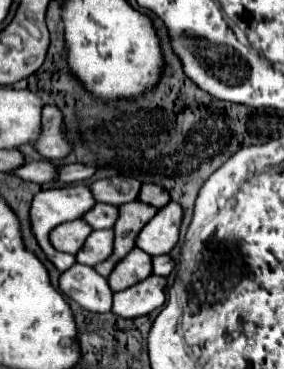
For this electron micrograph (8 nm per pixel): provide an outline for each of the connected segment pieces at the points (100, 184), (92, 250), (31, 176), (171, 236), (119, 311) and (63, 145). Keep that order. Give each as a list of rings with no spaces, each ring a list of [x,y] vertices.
[[[116,175],[116,177],[110,177],[110,179],[94,181],[90,185],[90,191],[92,191],[92,195],[98,203],[122,205],[122,203],[128,203],[128,201],[136,199],[136,195],[140,191],[140,183],[132,177]]]
[[[104,229],[104,231],[92,231],[86,239],[86,243],[82,245],[82,249],[76,253],[76,263],[82,265],[96,265],[102,259],[106,259],[112,253],[112,239],[114,239],[114,231],[112,229]]]
[[[30,161],[12,173],[28,183],[48,183],[54,179],[54,171],[56,171],[56,167],[50,161]]]
[[[174,201],[158,209],[158,213],[142,227],[142,231],[136,237],[136,247],[146,251],[148,255],[164,255],[170,253],[170,249],[178,241],[178,229],[182,221],[182,207]]]
[[[150,275],[146,281],[136,283],[134,287],[128,287],[126,291],[114,293],[112,309],[116,315],[122,315],[124,319],[130,317],[142,317],[150,313],[156,307],[164,305],[164,287],[166,279],[158,275]]]
[[[42,107],[42,129],[34,143],[30,143],[44,159],[58,161],[68,155],[70,145],[62,135],[62,113],[56,107]]]

